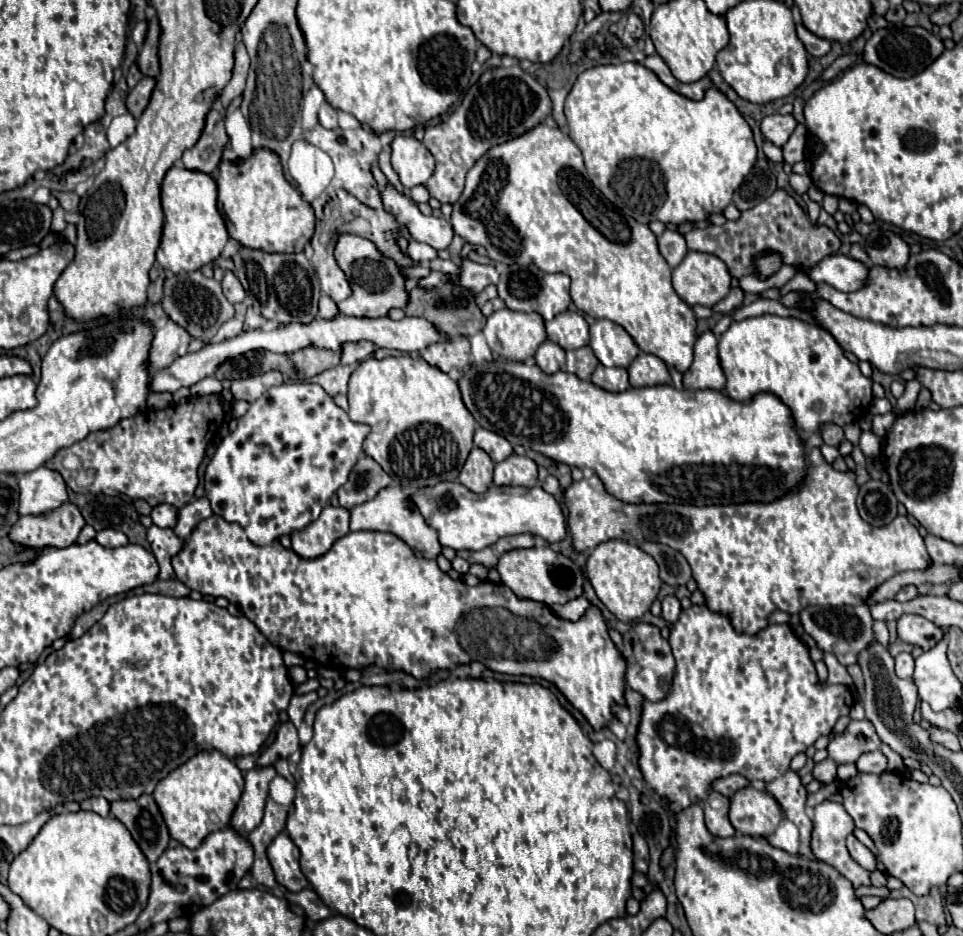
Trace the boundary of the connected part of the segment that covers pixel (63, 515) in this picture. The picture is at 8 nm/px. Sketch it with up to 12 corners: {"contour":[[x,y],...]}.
{"contour":[[70,501],[24,515],[10,539],[30,547],[74,543],[84,519]]}

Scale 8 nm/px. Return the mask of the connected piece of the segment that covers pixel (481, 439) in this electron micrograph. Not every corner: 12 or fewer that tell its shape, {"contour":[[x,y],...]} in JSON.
{"contour":[[482,427],[474,433],[474,445],[492,461],[512,455],[512,445],[498,433]]}

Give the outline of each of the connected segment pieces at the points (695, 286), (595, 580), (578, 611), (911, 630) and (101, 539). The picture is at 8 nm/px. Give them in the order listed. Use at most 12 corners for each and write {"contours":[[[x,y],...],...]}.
{"contours":[[[688,251],[672,285],[688,305],[716,305],[730,293],[726,263]],[[600,543],[586,563],[598,599],[640,619],[660,591],[658,565],[632,543]],[[586,597],[570,599],[550,609],[562,619],[580,619],[590,607]],[[922,615],[898,619],[898,637],[924,651],[938,645],[944,629]],[[116,529],[98,531],[96,541],[102,547],[120,547],[128,543]]]}

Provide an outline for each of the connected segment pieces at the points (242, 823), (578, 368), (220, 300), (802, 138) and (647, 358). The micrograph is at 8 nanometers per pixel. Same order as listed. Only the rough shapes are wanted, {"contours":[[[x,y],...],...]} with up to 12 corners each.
{"contours":[[[272,765],[244,773],[244,793],[230,823],[242,835],[260,825]],[[590,347],[566,351],[566,371],[588,381],[598,359]],[[202,271],[164,279],[164,313],[210,341],[234,307]],[[802,123],[782,147],[784,161],[794,165],[806,157],[808,133]],[[640,353],[628,367],[632,387],[670,383],[660,357]]]}

